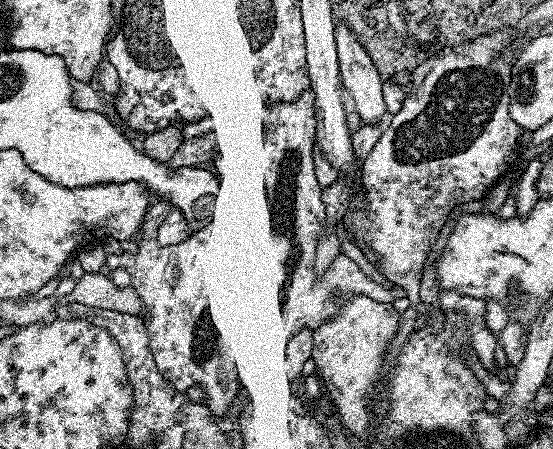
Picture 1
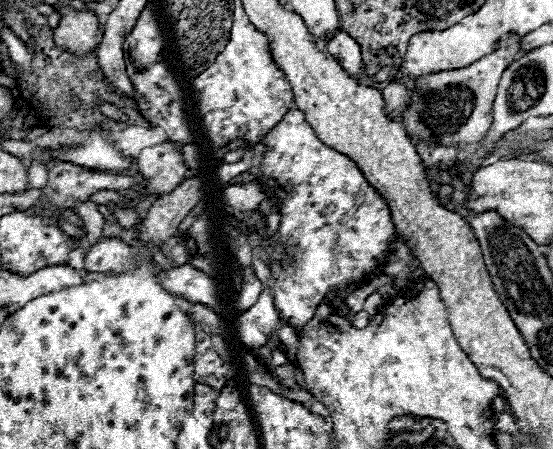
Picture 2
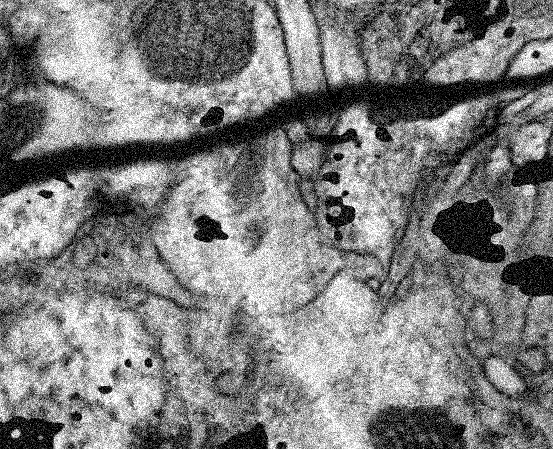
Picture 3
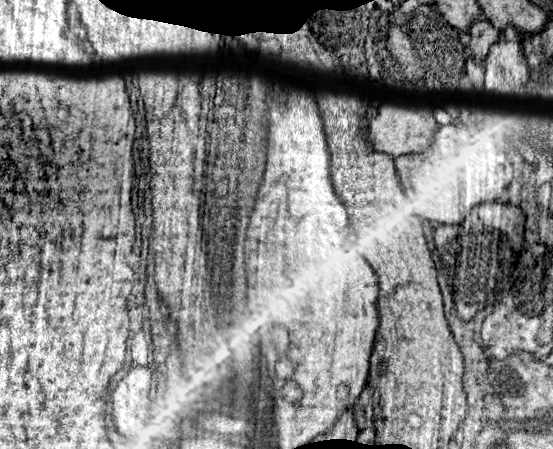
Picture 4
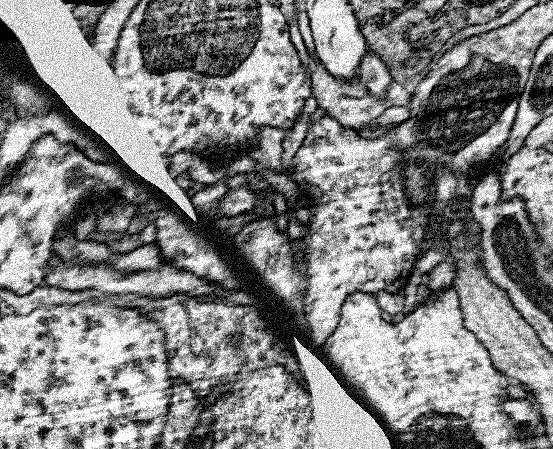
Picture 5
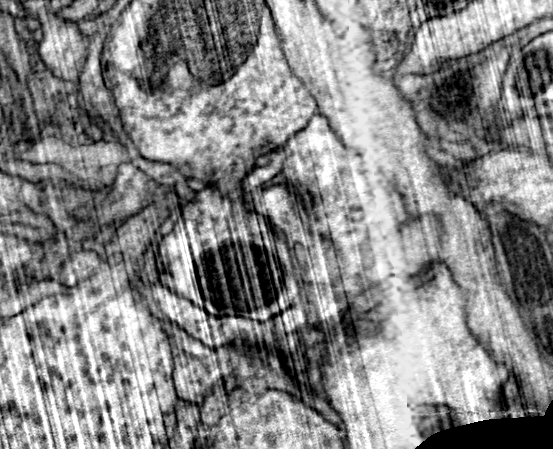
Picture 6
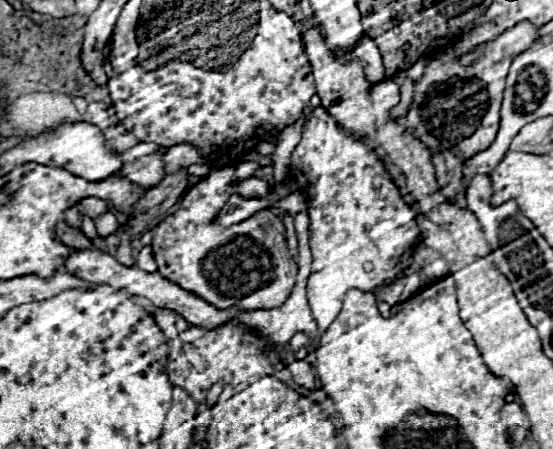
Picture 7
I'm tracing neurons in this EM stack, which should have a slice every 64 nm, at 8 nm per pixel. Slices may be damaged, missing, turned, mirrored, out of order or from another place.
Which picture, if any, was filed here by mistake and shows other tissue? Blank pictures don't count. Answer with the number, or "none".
4

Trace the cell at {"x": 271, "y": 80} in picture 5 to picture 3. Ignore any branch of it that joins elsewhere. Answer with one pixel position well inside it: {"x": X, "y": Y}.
{"x": 163, "y": 119}

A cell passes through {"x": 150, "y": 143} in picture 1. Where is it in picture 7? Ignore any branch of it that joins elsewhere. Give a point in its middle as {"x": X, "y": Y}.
{"x": 143, "y": 165}

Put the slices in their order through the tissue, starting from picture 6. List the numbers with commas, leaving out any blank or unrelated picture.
6, 2, 7, 5, 3, 1

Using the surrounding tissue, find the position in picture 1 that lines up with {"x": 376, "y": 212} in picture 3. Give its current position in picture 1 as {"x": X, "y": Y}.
{"x": 405, "y": 242}

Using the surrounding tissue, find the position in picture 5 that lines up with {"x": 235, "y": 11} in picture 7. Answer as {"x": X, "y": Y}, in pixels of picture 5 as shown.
{"x": 239, "y": 14}

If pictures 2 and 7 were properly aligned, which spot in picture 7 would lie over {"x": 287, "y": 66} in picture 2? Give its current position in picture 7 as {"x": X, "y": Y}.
{"x": 310, "y": 60}

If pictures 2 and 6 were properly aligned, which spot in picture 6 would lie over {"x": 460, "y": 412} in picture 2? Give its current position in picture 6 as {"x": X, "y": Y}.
{"x": 470, "y": 399}

